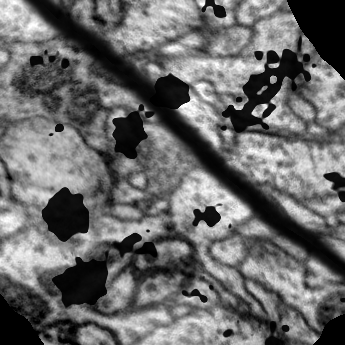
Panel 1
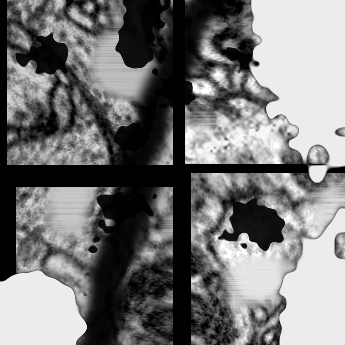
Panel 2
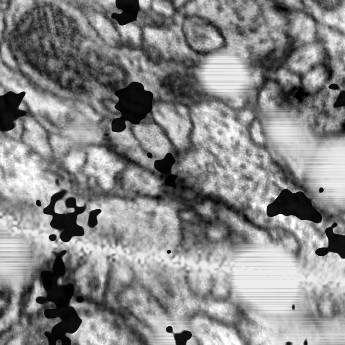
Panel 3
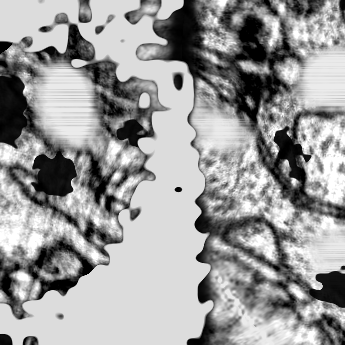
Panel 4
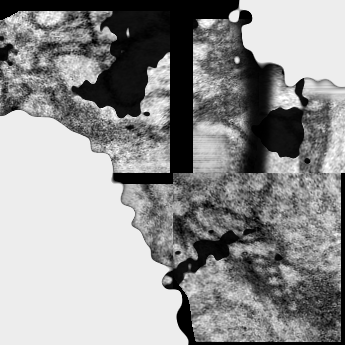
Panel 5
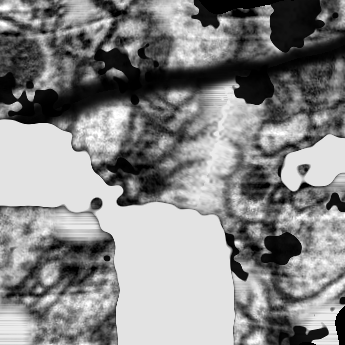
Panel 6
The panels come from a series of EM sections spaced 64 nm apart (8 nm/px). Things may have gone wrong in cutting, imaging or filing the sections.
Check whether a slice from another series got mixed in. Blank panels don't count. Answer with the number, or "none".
5

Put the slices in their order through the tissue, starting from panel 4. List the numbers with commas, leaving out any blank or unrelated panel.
4, 3, 6, 1, 2

